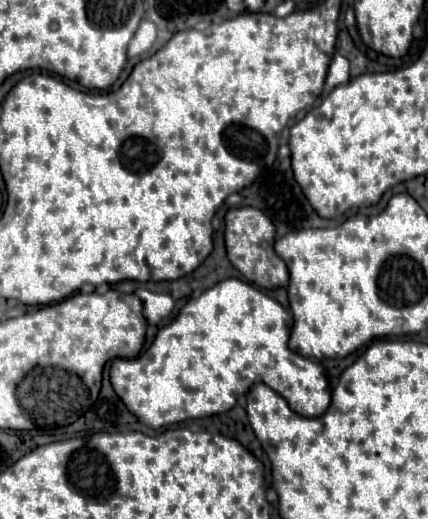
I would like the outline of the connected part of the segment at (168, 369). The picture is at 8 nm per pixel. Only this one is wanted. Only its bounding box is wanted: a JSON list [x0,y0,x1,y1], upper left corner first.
[110,278,332,428]

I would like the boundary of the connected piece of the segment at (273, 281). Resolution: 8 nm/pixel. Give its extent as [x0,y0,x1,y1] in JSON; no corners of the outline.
[224,206,290,290]

